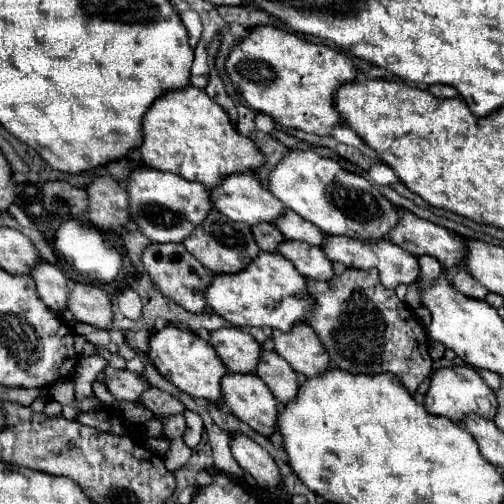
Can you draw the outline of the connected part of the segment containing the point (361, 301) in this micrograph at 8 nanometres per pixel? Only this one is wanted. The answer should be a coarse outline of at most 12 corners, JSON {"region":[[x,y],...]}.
{"region":[[376,272],[308,280],[334,368],[432,372],[428,332]]}

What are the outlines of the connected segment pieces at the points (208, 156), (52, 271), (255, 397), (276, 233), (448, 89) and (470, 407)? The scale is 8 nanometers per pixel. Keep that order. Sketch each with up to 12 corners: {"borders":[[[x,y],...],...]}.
{"borders":[[[196,86],[144,116],[146,166],[220,186],[266,160]],[[40,262],[38,296],[54,312],[68,310],[68,276]],[[226,374],[224,402],[262,436],[278,432],[278,400],[256,374]],[[274,224],[252,228],[262,250],[274,252],[286,240]],[[434,84],[428,90],[440,98],[454,98],[458,92],[448,84]],[[470,366],[432,374],[426,410],[496,416],[496,392]]]}

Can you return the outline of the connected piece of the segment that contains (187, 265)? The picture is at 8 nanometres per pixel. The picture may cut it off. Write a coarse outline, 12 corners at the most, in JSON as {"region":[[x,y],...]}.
{"region":[[150,244],[142,262],[164,296],[194,314],[210,310],[214,272],[184,244]]}

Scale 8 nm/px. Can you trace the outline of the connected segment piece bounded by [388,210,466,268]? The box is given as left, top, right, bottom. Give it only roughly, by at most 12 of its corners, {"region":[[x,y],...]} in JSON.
{"region":[[408,210],[388,240],[444,268],[462,266],[466,242]]}

